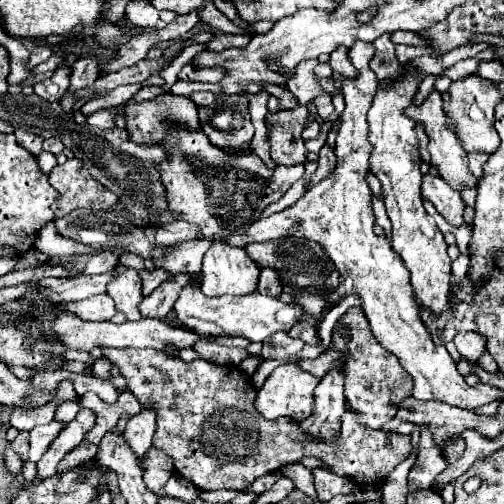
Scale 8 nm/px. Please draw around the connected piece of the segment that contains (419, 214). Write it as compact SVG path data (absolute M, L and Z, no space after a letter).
M406 72L400 82L390 84L386 90L378 90L372 108L368 110L368 140L372 144L372 174L382 184L382 196L388 218L392 222L392 248L404 260L412 274L414 294L420 306L440 316L448 310L450 292L450 256L446 254L446 242L436 222L426 214L420 194L420 152L416 138L416 120L408 118L404 110L414 102L420 80Z

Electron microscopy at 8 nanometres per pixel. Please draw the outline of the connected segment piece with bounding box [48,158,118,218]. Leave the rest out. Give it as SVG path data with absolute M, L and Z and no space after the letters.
M76 158L68 160L62 166L56 166L50 172L48 180L58 190L58 198L52 204L56 218L66 216L76 208L108 210L118 202L118 196L94 180Z

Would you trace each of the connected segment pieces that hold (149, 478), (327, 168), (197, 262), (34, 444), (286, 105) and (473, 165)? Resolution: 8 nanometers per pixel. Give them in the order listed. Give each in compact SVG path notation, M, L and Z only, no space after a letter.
M150 448L148 450L148 454L144 458L144 468L148 468L148 470L144 470L144 482L156 494L164 488L164 484L174 474L172 458L166 452L158 450L158 448Z
M324 144L322 150L320 150L318 170L314 172L314 176L312 176L312 180L310 180L310 186L314 186L314 184L318 184L320 180L328 178L330 172L334 172L334 168L336 168L336 154L334 154L334 150L332 150L328 144Z
M190 240L166 248L154 248L152 262L154 268L162 268L170 274L196 276L202 268L202 258L208 248L210 248L208 240Z
M52 420L48 426L36 426L30 432L30 450L28 450L28 460L30 462L38 462L44 452L48 450L50 442L56 438L56 434L62 430L64 426L56 420Z
M267 85L263 91L266 91L275 97L279 101L279 111L293 109L299 106L297 98L288 90L278 85Z
M468 152L468 160L470 160L470 172L472 172L476 178L482 178L482 166L484 166L484 162L488 160L488 154Z

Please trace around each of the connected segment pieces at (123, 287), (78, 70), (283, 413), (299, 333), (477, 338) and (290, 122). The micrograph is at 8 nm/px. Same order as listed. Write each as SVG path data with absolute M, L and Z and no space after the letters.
M116 264L114 280L108 282L106 292L112 296L116 310L126 314L128 320L140 320L138 304L142 302L142 282L136 270L126 268L124 264Z
M78 58L72 66L72 86L70 86L70 92L72 90L78 90L78 88L84 88L84 86L92 86L92 82L96 82L98 78L98 60L96 58Z
M282 364L278 366L264 382L264 386L258 392L256 398L256 410L266 418L266 420L276 420L276 418L290 418L292 422L302 422L314 412L314 388L318 386L318 378L304 372L298 364Z
M300 320L300 324L296 324L296 328L290 328L288 334L292 338L300 338L306 344L318 344L318 334L316 334L314 326L308 324L308 322L304 322L304 320Z
M458 332L454 336L454 346L456 346L460 358L476 364L478 358L486 350L486 338L482 334L476 334L476 332Z
M300 106L296 112L278 112L278 114L266 114L266 124L272 126L272 132L268 134L270 142L270 158L276 164L292 166L292 164L304 164L306 146L300 138L302 122L308 116L306 106Z

